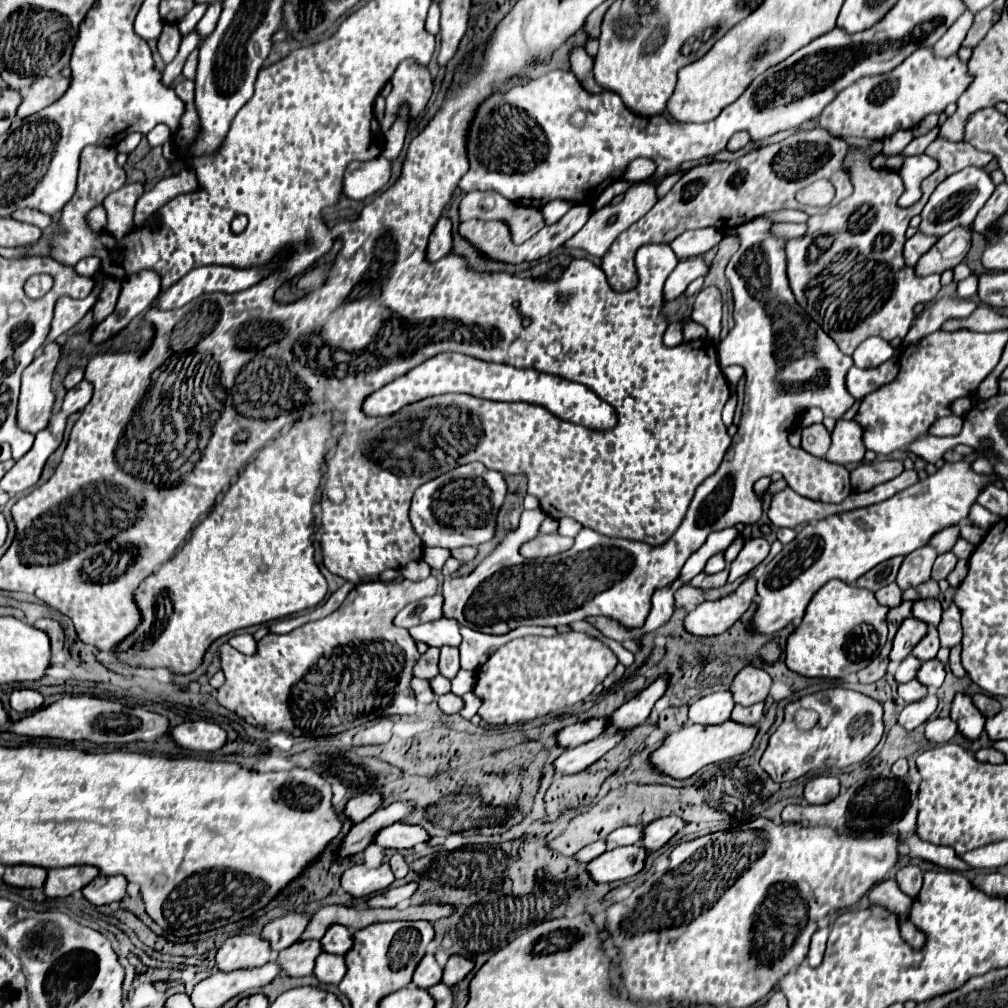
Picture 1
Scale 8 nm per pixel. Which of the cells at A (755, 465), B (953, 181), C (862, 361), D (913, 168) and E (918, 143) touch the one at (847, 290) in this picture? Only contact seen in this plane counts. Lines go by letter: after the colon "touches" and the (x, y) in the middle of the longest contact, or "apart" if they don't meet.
A: touches (805, 310)
B: touches (945, 178)
C: touches (867, 338)
D: touches (934, 171)
E: touches (930, 143)

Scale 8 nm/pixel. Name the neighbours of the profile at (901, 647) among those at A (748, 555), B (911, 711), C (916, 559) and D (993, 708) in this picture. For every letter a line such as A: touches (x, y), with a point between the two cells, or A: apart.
A: apart
B: apart
C: apart
D: apart

